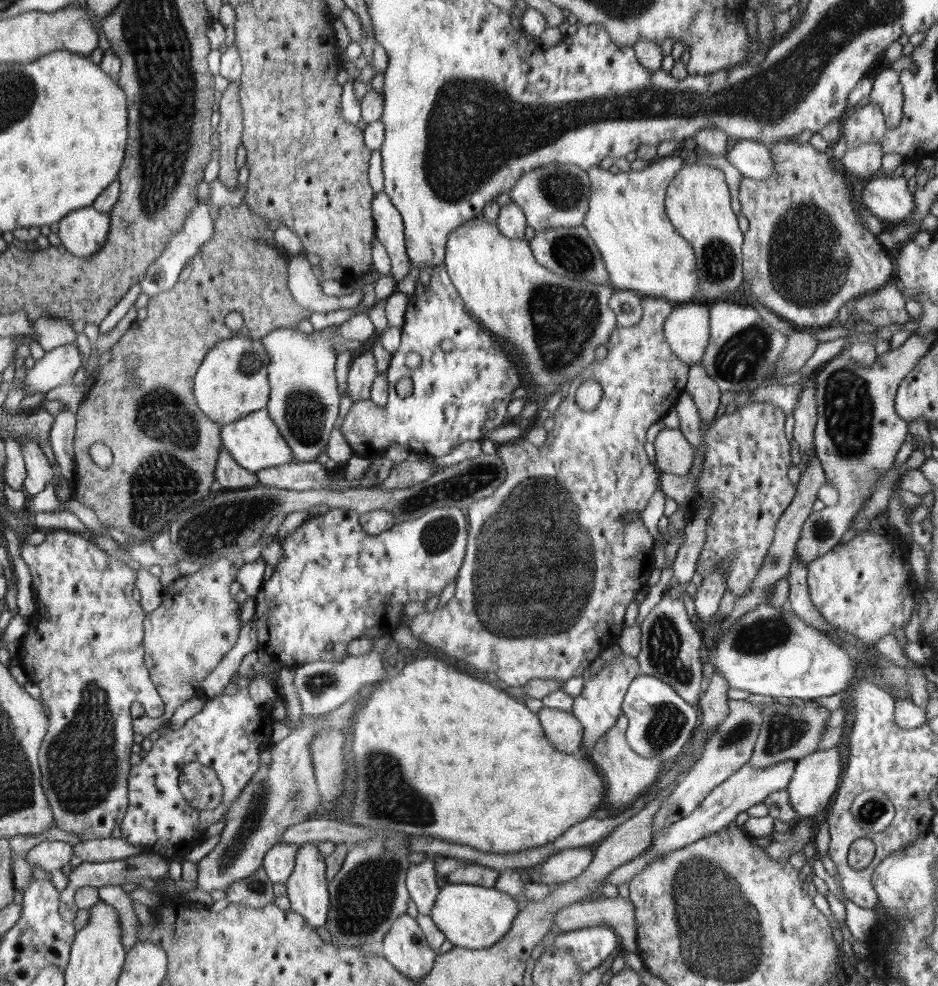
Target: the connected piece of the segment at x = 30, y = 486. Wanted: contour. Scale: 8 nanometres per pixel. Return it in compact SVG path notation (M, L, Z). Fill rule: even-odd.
M21 442L19 444L21 448L21 456L23 456L23 462L25 462L25 470L27 470L27 476L23 480L23 490L31 496L39 494L45 490L45 486L49 484L49 480L53 478L51 474L51 464L45 460L41 448L35 444L35 442Z

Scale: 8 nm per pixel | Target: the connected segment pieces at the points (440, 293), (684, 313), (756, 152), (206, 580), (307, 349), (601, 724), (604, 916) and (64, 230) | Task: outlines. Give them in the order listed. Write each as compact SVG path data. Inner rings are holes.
M435 266L429 284L419 286L419 290L407 298L401 344L385 372L387 404L379 408L371 398L357 400L343 418L341 436L347 446L351 446L353 456L373 460L391 444L401 444L407 446L413 456L441 458L463 442L483 442L487 434L497 430L501 420L507 418L505 408L513 400L511 392L521 388L521 378L497 338L475 322L465 308L445 266ZM409 352L417 352L421 358L413 370L405 366ZM399 378L409 378L413 384L407 398L395 394L395 382Z
M679 304L663 322L663 334L677 358L687 366L703 360L709 344L709 310L707 304Z
M731 140L725 160L747 180L765 182L771 178L771 150L757 140Z
M231 552L227 558L219 558L211 564L203 564L199 572L191 576L179 576L169 586L163 588L161 606L147 616L147 668L151 668L151 682L159 690L163 716L149 718L139 704L131 706L131 724L141 738L155 732L161 722L169 722L177 706L181 706L189 696L201 694L199 682L219 668L219 660L235 648L239 620L239 604L229 592L237 572L243 568L241 552Z
M277 328L261 338L263 348L271 356L271 364L267 366L267 376L271 376L271 404L265 406L271 420L277 424L283 440L291 446L297 462L317 462L323 452L327 452L327 444L331 444L331 432L335 430L335 422L339 420L339 328L323 328L321 332L303 334L297 328Z
M619 652L619 656L615 656L613 660L609 660L609 664L605 666L595 666L589 674L589 678L583 682L583 690L581 696L575 696L573 702L573 718L583 726L583 738L581 738L581 746L577 748L577 754L585 760L591 758L591 750L597 744L597 740L601 740L605 736L607 730L611 730L617 722L617 718L623 714L621 712L621 702L623 696L629 688L629 684L639 676L639 666L637 666L637 658L629 658L623 656Z
M599 898L595 902L569 904L555 912L553 928L559 932L573 932L579 928L609 926L621 938L621 950L637 954L637 926L633 904L617 898Z
M93 206L67 214L59 220L59 242L77 258L95 256L105 244L111 232L111 218L105 212L93 210Z

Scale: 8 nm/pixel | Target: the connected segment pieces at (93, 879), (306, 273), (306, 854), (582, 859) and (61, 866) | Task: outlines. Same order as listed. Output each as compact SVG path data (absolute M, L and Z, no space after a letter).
M145 850L139 854L133 854L129 858L121 858L121 860L109 860L109 862L81 862L77 868L71 868L67 872L67 886L65 890L59 894L59 916L63 918L63 922L73 922L77 916L77 904L75 904L75 892L83 886L121 886L125 882L129 884L141 884L143 878L153 880L153 882L161 882L163 876L169 874L169 862L167 856L161 854L159 850Z
M299 254L289 260L289 290L299 306L309 312L333 312L349 310L339 298L327 298L319 286L319 280L313 276L313 260Z
M303 844L303 846L299 846L297 858L295 858L295 868L293 868L289 880L285 882L287 898L291 902L289 910L297 912L313 928L319 928L325 922L325 918L329 916L327 910L331 910L331 896L327 896L329 886L325 884L325 878L327 878L327 862L317 852L317 844Z
M587 846L585 848L567 848L563 852L557 852L547 862L539 864L541 866L539 884L547 884L549 888L565 884L565 882L581 876L581 872L585 872L585 868L591 864L591 860L593 860L593 852Z
M41 842L29 850L27 862L31 868L45 868L49 872L67 870L73 850L75 850L75 846L71 846L67 842Z

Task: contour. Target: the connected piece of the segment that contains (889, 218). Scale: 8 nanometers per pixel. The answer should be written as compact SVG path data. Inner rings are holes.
M877 176L867 180L861 190L863 208L877 216L879 222L899 224L905 222L913 214L913 194L907 190L905 178Z

